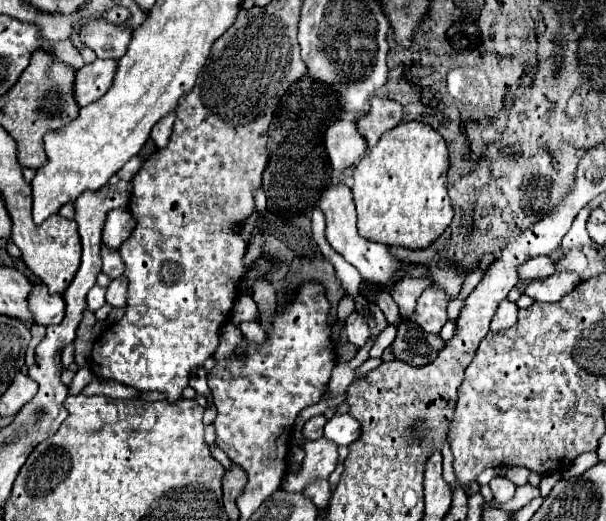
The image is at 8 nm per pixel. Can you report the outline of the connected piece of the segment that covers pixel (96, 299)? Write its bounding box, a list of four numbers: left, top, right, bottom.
[87,286,105,312]

